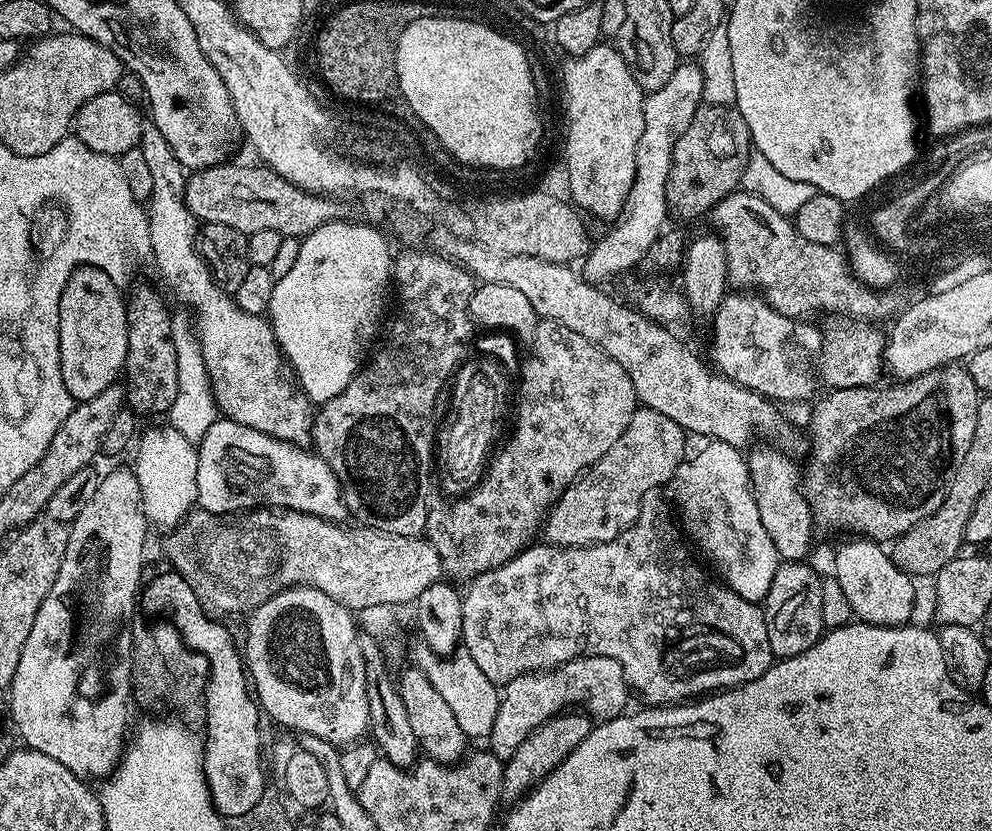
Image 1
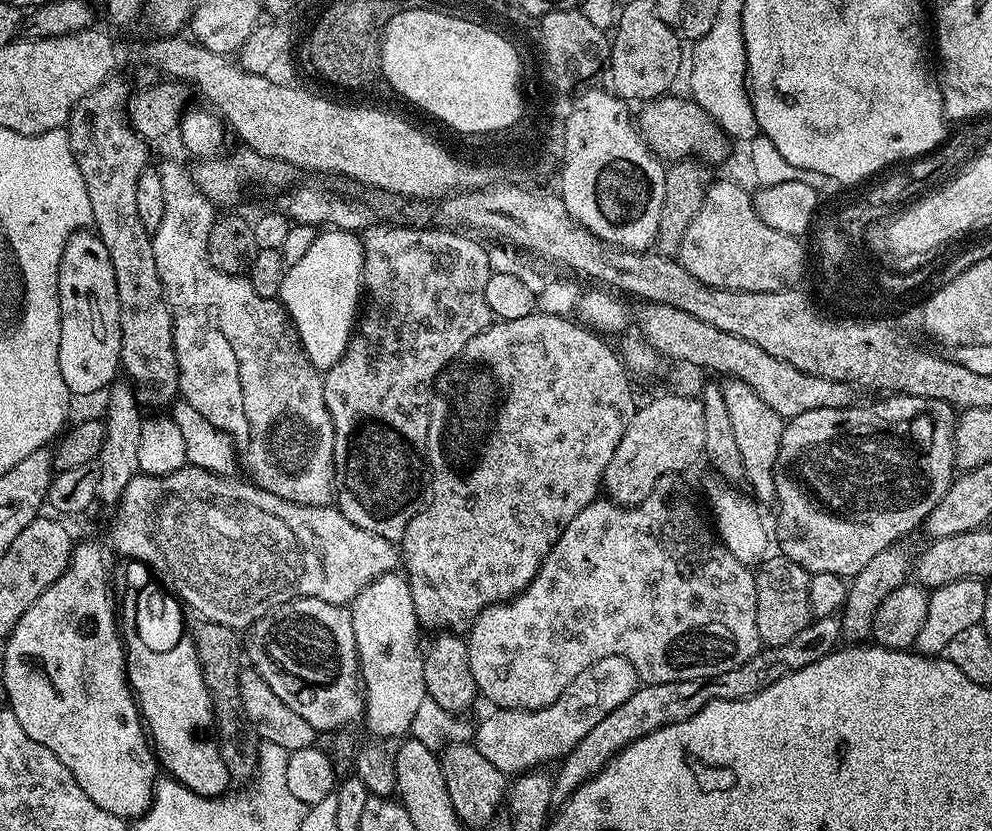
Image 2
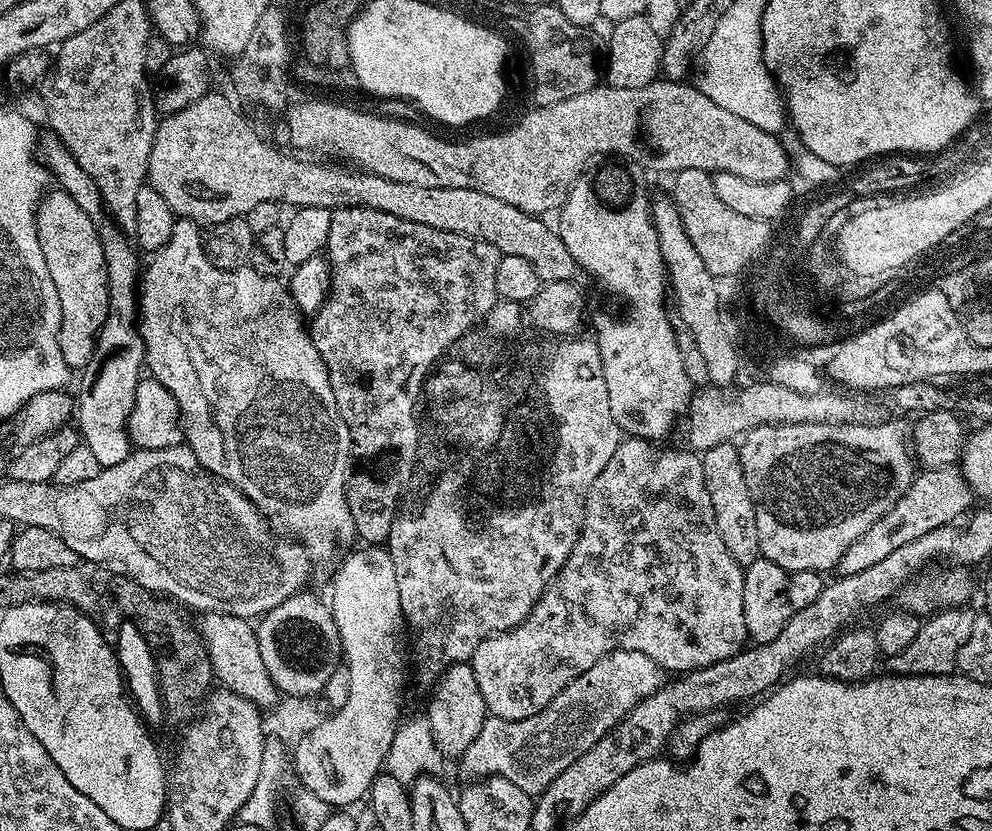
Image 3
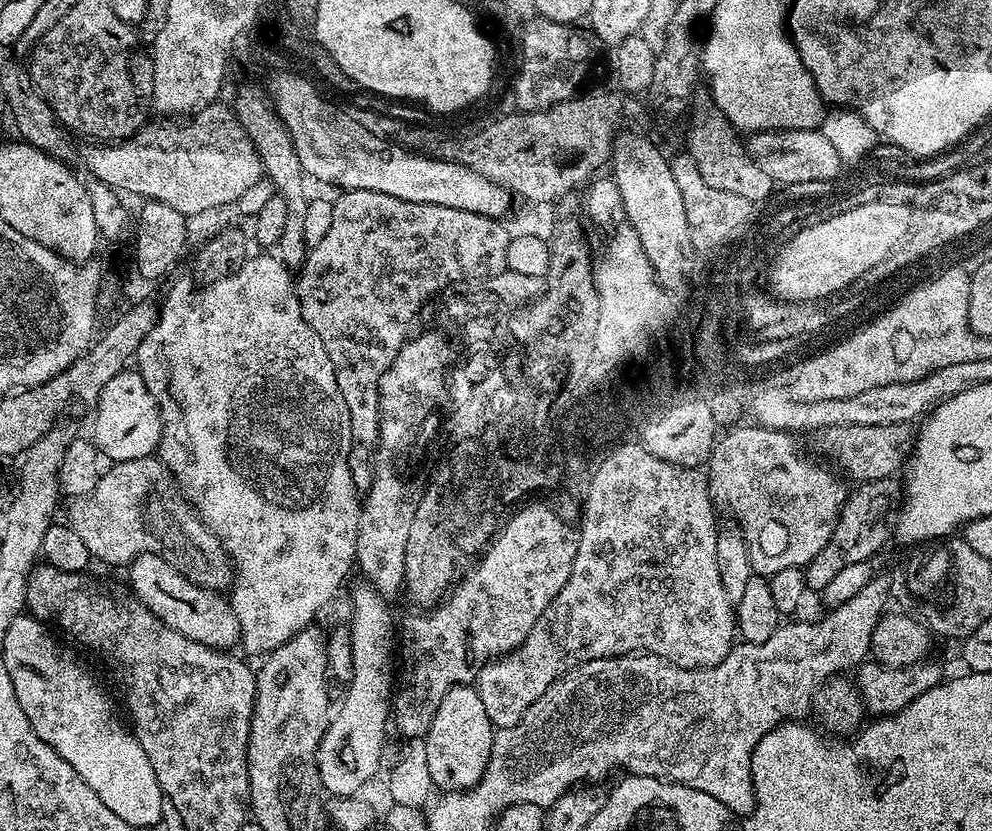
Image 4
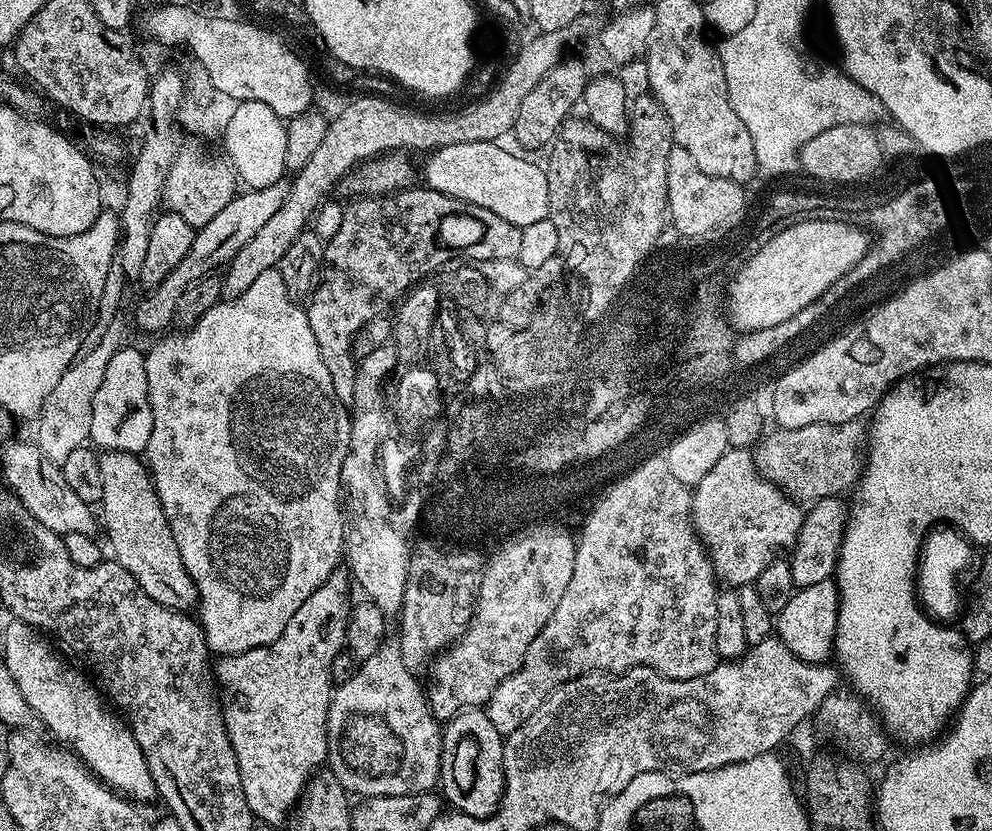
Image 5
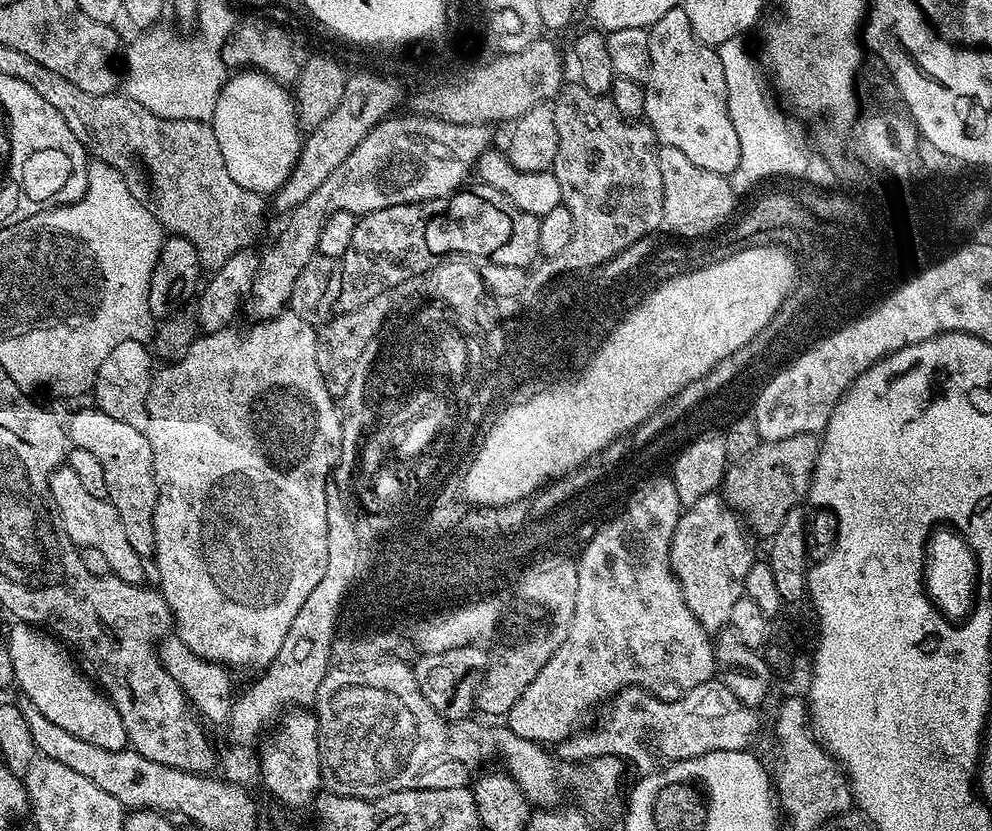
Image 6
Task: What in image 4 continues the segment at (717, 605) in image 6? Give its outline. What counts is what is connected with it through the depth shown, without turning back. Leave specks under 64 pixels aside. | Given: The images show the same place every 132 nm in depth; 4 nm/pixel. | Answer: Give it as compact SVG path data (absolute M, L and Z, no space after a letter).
M761 426L742 427L725 431L712 447L706 461L708 495L712 497L713 505L732 511L732 520L748 544L749 562L755 575L767 578L778 574L778 570L786 570L786 566L804 568L814 554L818 554L826 542L830 542L840 508L848 499L849 485L844 485L845 481L839 475L831 476L818 461L808 460L793 433Z

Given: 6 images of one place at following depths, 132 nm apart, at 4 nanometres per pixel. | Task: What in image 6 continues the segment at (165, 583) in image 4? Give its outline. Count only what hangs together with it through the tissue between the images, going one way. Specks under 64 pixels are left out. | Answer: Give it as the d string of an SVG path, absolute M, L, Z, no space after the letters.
M95 406L74 413L72 421L67 421L66 431L71 447L86 450L102 462L108 501L118 510L118 518L122 518L127 541L139 556L151 557L156 550L154 506L158 502L158 486L154 482L154 458L150 454L147 431L118 422L118 418L110 418L110 414Z

